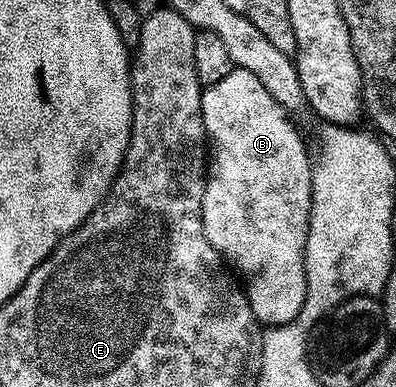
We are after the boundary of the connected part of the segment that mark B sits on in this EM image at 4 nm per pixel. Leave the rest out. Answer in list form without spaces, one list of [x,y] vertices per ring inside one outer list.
[[[241,67],[235,68],[222,81],[209,83],[203,88],[204,96],[202,97],[202,121],[204,122],[204,134],[206,136],[207,146],[210,148],[210,170],[207,172],[204,181],[204,196],[202,197],[202,229],[206,233],[206,241],[214,245],[214,249],[228,264],[229,268],[238,272],[242,280],[242,286],[248,292],[250,309],[254,309],[254,317],[265,328],[281,327],[294,317],[302,309],[306,301],[306,269],[304,268],[304,250],[306,249],[306,237],[308,236],[308,226],[310,225],[310,205],[312,204],[312,165],[313,160],[310,158],[310,151],[304,148],[304,139],[300,136],[298,128],[292,124],[293,116],[266,93],[266,85]]]

